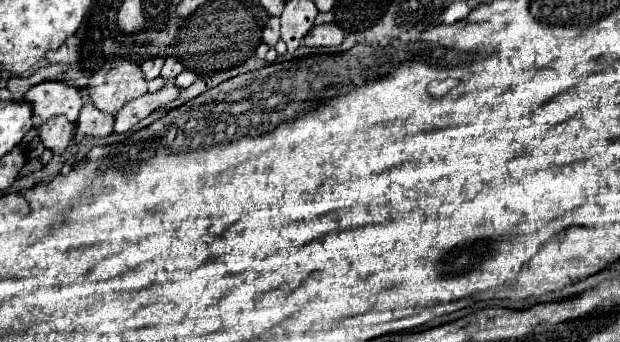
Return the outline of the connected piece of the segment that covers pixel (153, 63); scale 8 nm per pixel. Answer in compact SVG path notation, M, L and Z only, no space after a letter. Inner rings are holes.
M149 58L143 62L143 74L147 80L153 80L161 74L161 66L163 66L163 58Z

